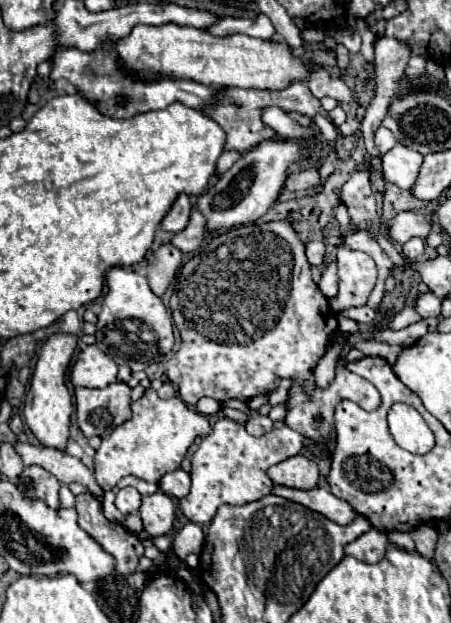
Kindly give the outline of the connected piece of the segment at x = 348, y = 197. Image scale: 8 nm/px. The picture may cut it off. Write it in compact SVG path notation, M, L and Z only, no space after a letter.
M368 157L366 165L356 171L342 187L342 203L348 207L350 219L358 225L358 229L366 229L366 221L376 221L378 225L378 211L376 211L376 199L370 191L368 181Z

